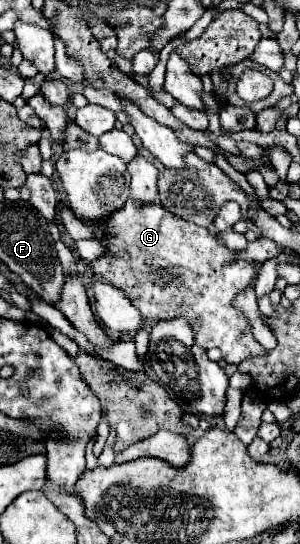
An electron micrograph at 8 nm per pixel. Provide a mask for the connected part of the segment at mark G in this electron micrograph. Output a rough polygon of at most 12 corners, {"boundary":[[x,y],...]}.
{"boundary":[[159,203],[97,223],[91,263],[227,363],[267,353],[233,299],[263,263]]}

